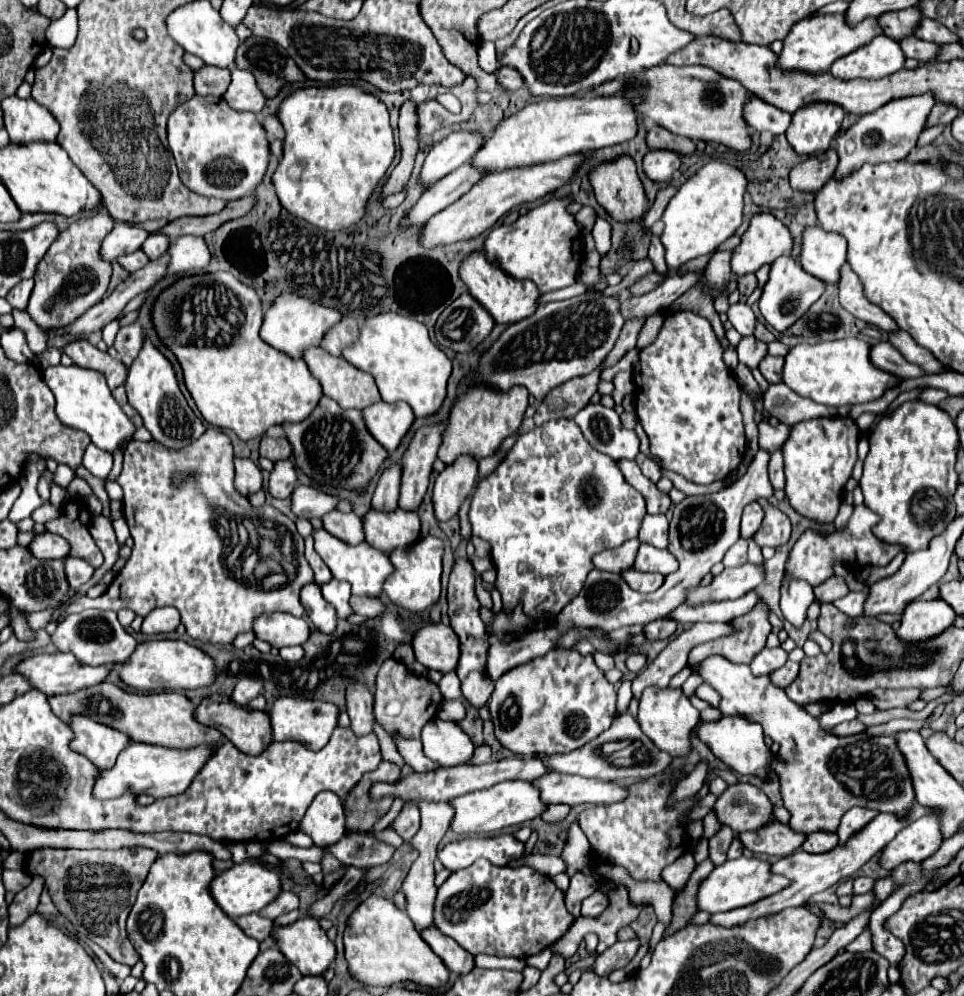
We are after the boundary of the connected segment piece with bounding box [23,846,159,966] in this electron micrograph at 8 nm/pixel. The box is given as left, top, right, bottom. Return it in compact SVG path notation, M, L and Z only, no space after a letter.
M37 848L27 854L23 868L29 876L45 878L57 910L71 920L79 934L97 942L113 960L133 966L139 956L125 932L125 920L145 876L159 854L151 848L121 850L77 850L77 848Z

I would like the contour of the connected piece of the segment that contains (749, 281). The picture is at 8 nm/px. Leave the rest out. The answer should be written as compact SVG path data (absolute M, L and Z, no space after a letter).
M745 274L745 276L739 276L739 278L737 278L737 288L739 288L739 292L741 292L741 300L743 300L743 302L745 302L747 296L753 292L755 286L757 286L755 274Z

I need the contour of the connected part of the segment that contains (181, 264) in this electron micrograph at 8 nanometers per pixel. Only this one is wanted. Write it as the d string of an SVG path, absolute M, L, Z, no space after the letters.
M179 236L169 244L169 266L165 276L187 274L209 266L211 254L201 236Z

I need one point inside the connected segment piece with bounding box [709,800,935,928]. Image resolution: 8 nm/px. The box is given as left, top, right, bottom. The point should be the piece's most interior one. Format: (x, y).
(808, 873)

